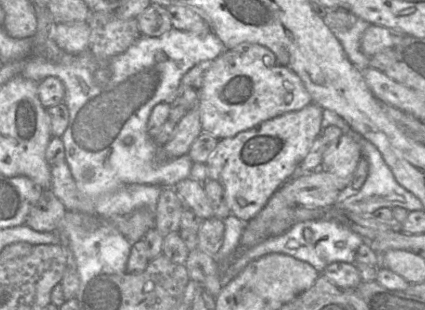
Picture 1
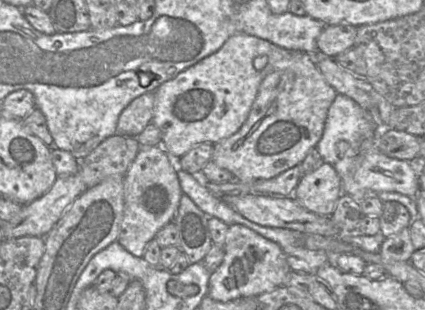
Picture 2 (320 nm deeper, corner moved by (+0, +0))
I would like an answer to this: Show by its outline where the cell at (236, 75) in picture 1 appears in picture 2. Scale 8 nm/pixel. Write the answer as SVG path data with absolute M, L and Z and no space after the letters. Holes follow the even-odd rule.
M238 33L231 36L224 45L215 53L205 57L195 65L187 68L186 70L180 72L175 78L168 80L161 84L155 91L155 102L154 102L154 115L151 123L154 123L162 132L162 146L165 151L175 160L178 161L184 154L186 154L191 148L200 145L205 142L210 142L212 144L218 141L230 137L235 134L241 126L247 120L252 104L258 94L258 90L263 79L270 73L287 68L290 65L290 59L293 57L294 53L301 53L301 51L293 51L277 46L265 39L245 34Z

